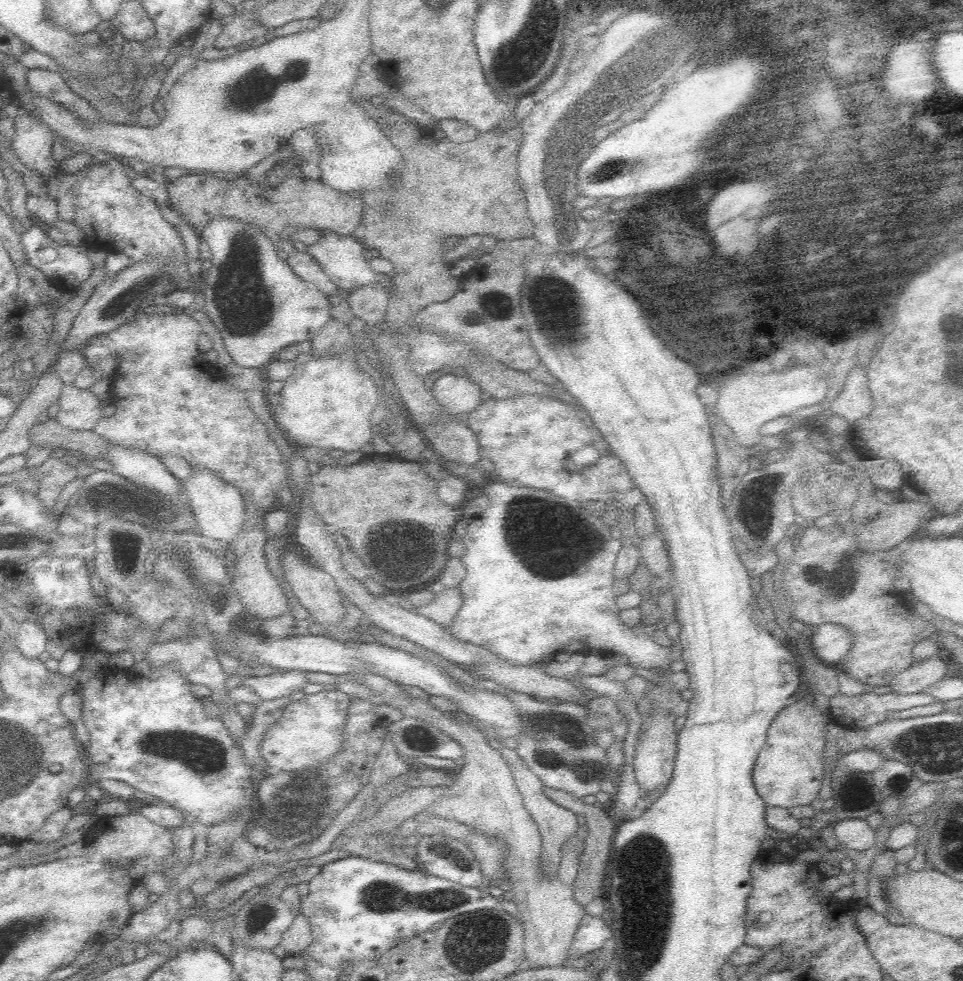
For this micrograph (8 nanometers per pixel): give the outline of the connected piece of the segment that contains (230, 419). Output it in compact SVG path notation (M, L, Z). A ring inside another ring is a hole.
M180 311L174 314L145 314L116 327L106 335L93 338L82 351L88 366L98 370L100 362L109 354L116 354L120 359L117 366L120 378L116 382L116 392L120 398L118 408L114 415L100 419L93 430L112 444L142 448L157 457L176 452L192 466L216 470L220 477L238 488L243 497L256 501L264 512L268 512L277 498L277 491L290 484L288 466L284 464L278 447L268 436L265 424L260 422L249 407L244 391L221 380L203 359L198 351L200 333L198 322Z

